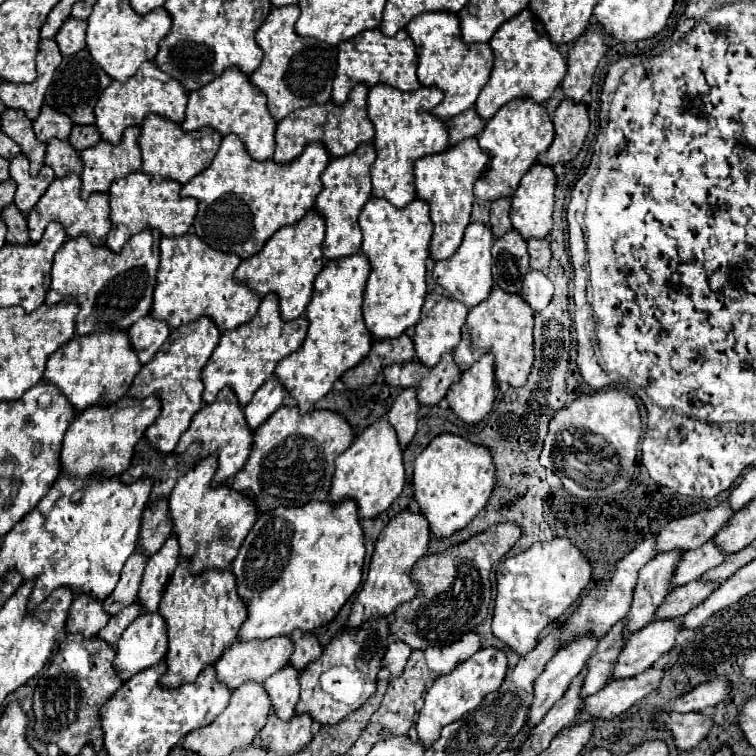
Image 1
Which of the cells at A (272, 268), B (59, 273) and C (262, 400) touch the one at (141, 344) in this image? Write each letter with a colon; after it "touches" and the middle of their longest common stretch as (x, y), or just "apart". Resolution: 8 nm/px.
A: apart
B: touches (135, 321)
C: apart

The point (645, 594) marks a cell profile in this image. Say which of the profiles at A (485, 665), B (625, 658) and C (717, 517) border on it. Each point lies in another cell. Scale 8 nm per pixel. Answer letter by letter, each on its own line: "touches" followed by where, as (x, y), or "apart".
A: apart
B: touches (639, 629)
C: touches (669, 551)

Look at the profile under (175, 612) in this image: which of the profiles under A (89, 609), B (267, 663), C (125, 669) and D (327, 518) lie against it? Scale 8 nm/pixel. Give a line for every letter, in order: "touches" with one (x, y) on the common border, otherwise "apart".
A: apart
B: touches (224, 652)
C: touches (166, 632)
D: touches (240, 599)

